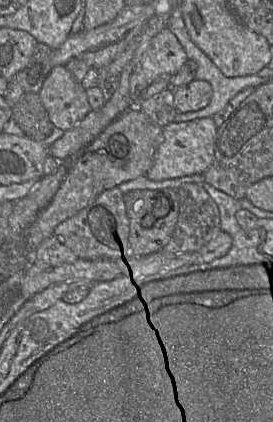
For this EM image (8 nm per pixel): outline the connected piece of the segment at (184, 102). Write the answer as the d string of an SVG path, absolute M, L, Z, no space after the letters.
M203 80L190 83L173 90L174 106L178 113L188 113L205 108L211 101L212 87Z

